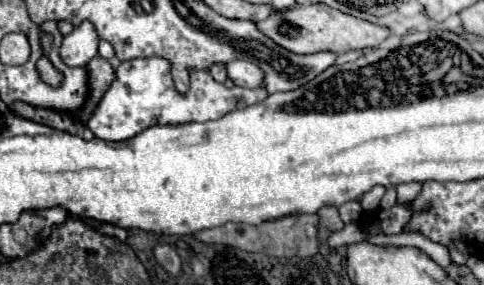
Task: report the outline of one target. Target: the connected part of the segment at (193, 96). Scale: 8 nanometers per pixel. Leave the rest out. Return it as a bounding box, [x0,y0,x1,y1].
[87,57,267,141]

